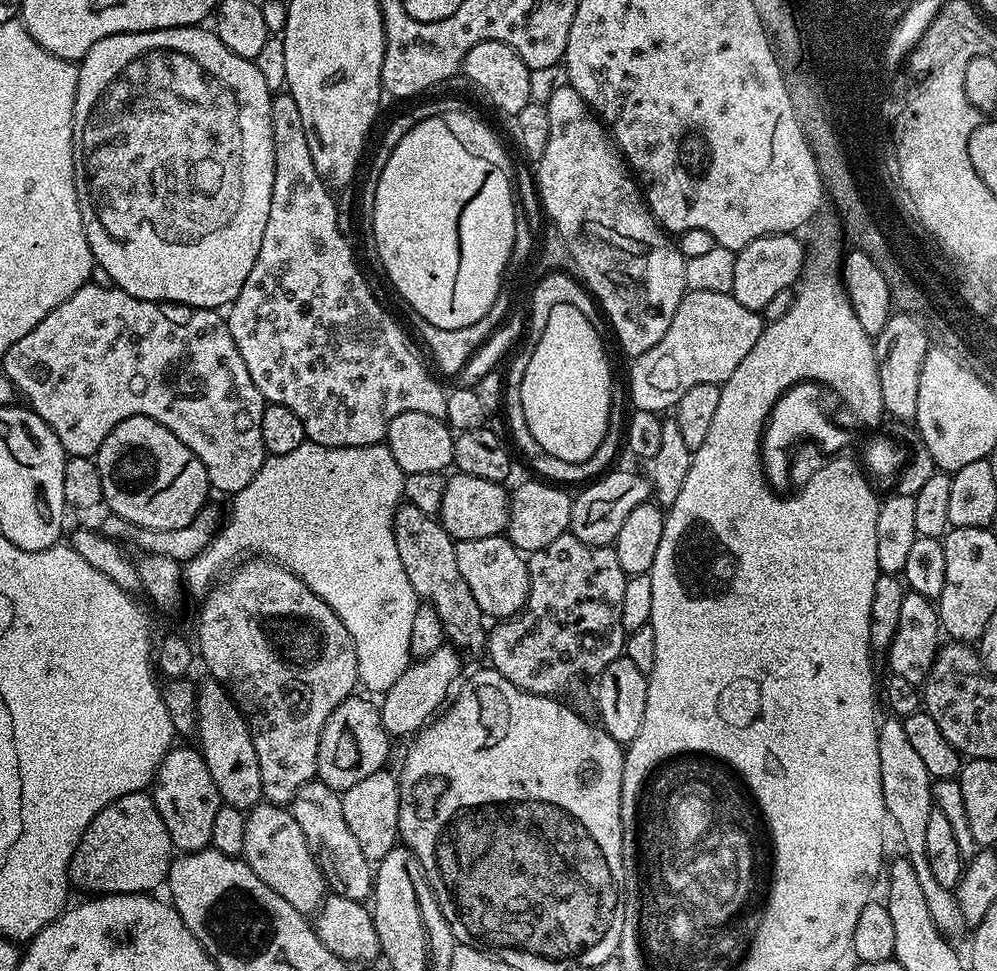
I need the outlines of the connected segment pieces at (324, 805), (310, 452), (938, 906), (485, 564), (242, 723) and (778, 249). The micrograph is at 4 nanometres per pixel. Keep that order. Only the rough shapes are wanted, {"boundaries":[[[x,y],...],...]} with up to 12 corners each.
{"boundaries":[[[319,778],[290,803],[327,887],[364,902],[374,868]],[[384,442],[268,456],[206,550],[203,597],[267,558],[342,618],[359,683],[414,659],[418,597]],[[903,721],[879,723],[883,804],[926,906],[946,936],[965,929],[926,857],[932,779]],[[507,535],[455,543],[485,617],[526,607],[528,561]],[[223,684],[194,692],[198,751],[223,803],[264,795],[258,755]],[[796,234],[763,236],[737,252],[734,299],[763,313],[801,279]]]}

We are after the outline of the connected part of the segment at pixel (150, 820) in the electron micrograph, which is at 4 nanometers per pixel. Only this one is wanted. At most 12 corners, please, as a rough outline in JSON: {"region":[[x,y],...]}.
{"region":[[147,791],[86,826],[68,867],[88,894],[152,894],[172,839]]}

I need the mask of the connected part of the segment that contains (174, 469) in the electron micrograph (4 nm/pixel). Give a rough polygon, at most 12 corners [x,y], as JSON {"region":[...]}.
{"region":[[145,416],[94,457],[107,511],[182,530],[209,503],[206,466]]}

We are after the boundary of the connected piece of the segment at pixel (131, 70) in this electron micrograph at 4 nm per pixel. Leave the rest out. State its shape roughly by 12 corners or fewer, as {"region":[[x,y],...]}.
{"region":[[204,26],[79,61],[93,261],[223,309],[274,190],[273,89]]}

